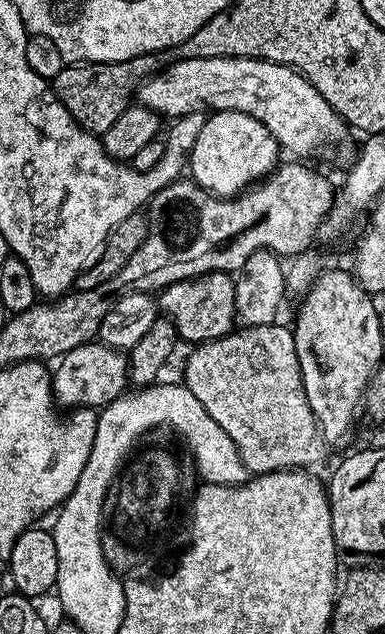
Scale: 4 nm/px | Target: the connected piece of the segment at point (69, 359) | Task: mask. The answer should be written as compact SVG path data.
M95 339L88 341L80 347L72 347L62 357L57 358L56 364L52 369L52 388L54 390L54 400L59 406L70 405L69 407L81 407L83 409L101 410L104 405L111 403L127 392L130 380L130 362L127 354L121 349L113 349L103 345L101 341Z

